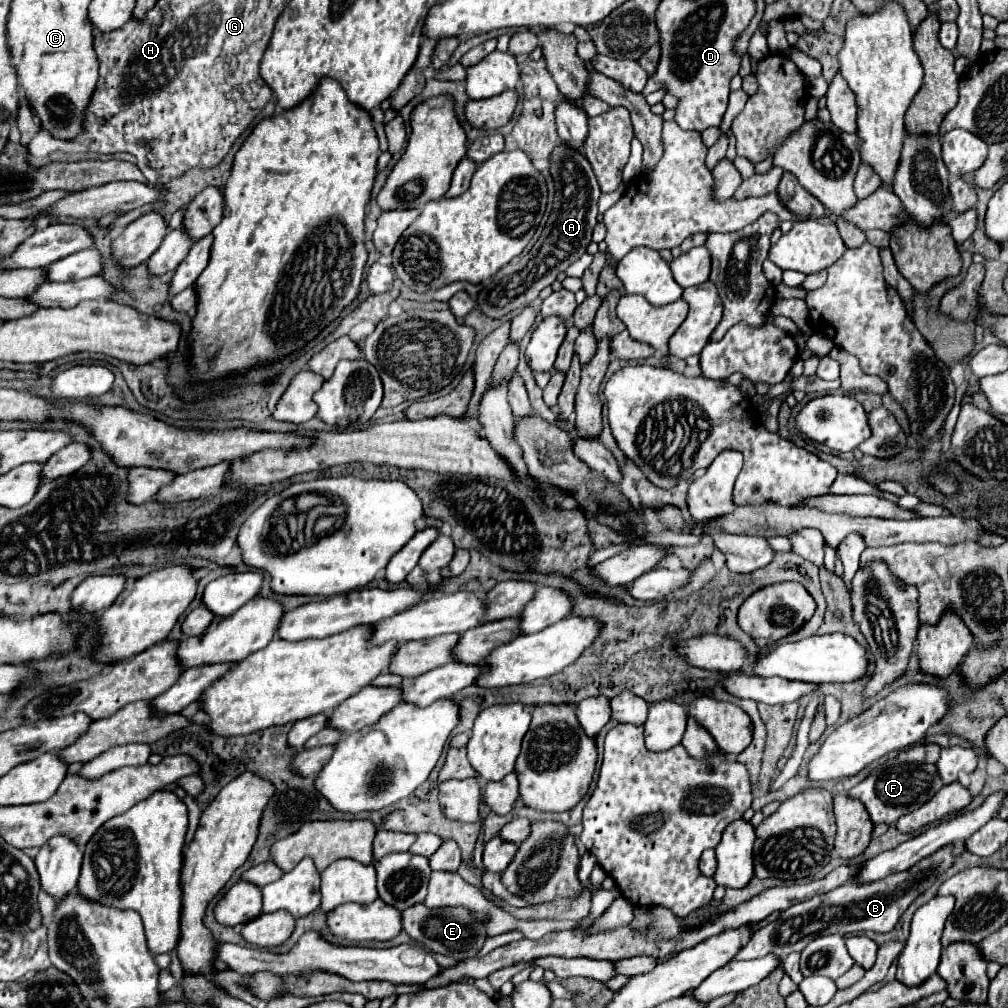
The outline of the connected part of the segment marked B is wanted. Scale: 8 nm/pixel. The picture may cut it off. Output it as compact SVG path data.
M952 844L940 848L934 852L934 856L926 856L926 860L920 860L914 864L914 868L908 868L906 872L896 872L886 876L884 880L878 880L874 884L860 884L858 880L846 882L822 896L810 898L806 902L798 902L790 906L784 914L780 914L778 920L766 924L754 938L746 944L746 948L740 950L736 958L740 960L750 960L764 956L768 952L778 954L778 956L788 956L792 952L800 952L818 936L826 934L852 934L852 932L890 932L898 924L900 916L904 910L922 894L926 892L946 870L952 868L956 860L956 854L952 850Z

